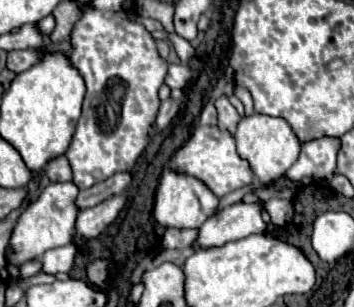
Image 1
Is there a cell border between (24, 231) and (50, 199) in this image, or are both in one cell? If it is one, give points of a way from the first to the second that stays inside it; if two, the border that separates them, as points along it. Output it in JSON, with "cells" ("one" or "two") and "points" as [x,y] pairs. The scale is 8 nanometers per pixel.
{"cells":"one","points":[[47,216]]}

